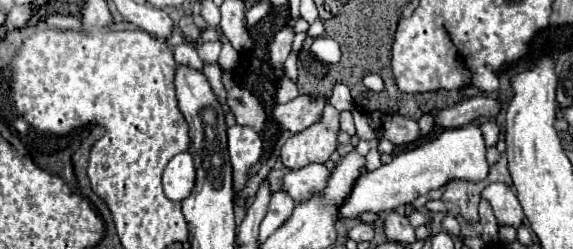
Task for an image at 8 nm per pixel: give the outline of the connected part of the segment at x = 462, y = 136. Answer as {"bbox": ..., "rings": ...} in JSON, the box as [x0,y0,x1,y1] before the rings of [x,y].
{"bbox":[338,124,488,220],"rings":[[[476,124],[444,130],[434,140],[426,140],[422,146],[394,156],[390,164],[360,174],[352,192],[338,208],[338,220],[352,220],[362,212],[392,212],[404,204],[414,202],[418,196],[426,196],[430,190],[448,184],[454,178],[480,182],[488,176],[484,136]]]}

